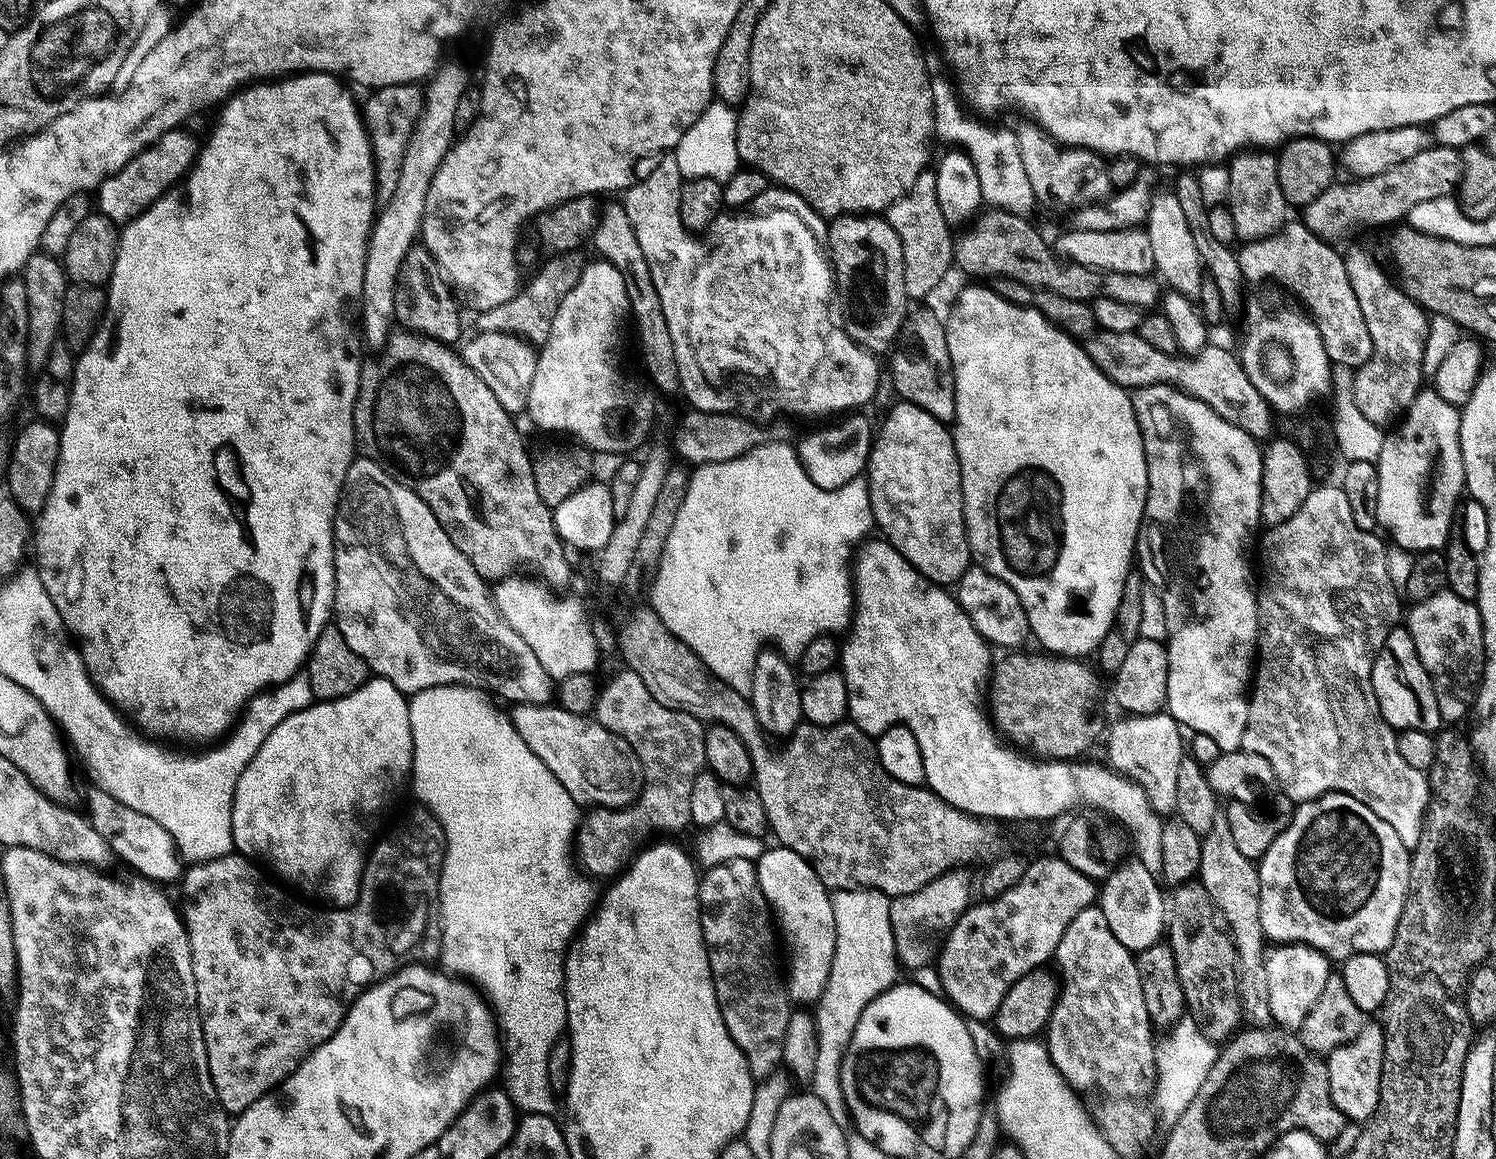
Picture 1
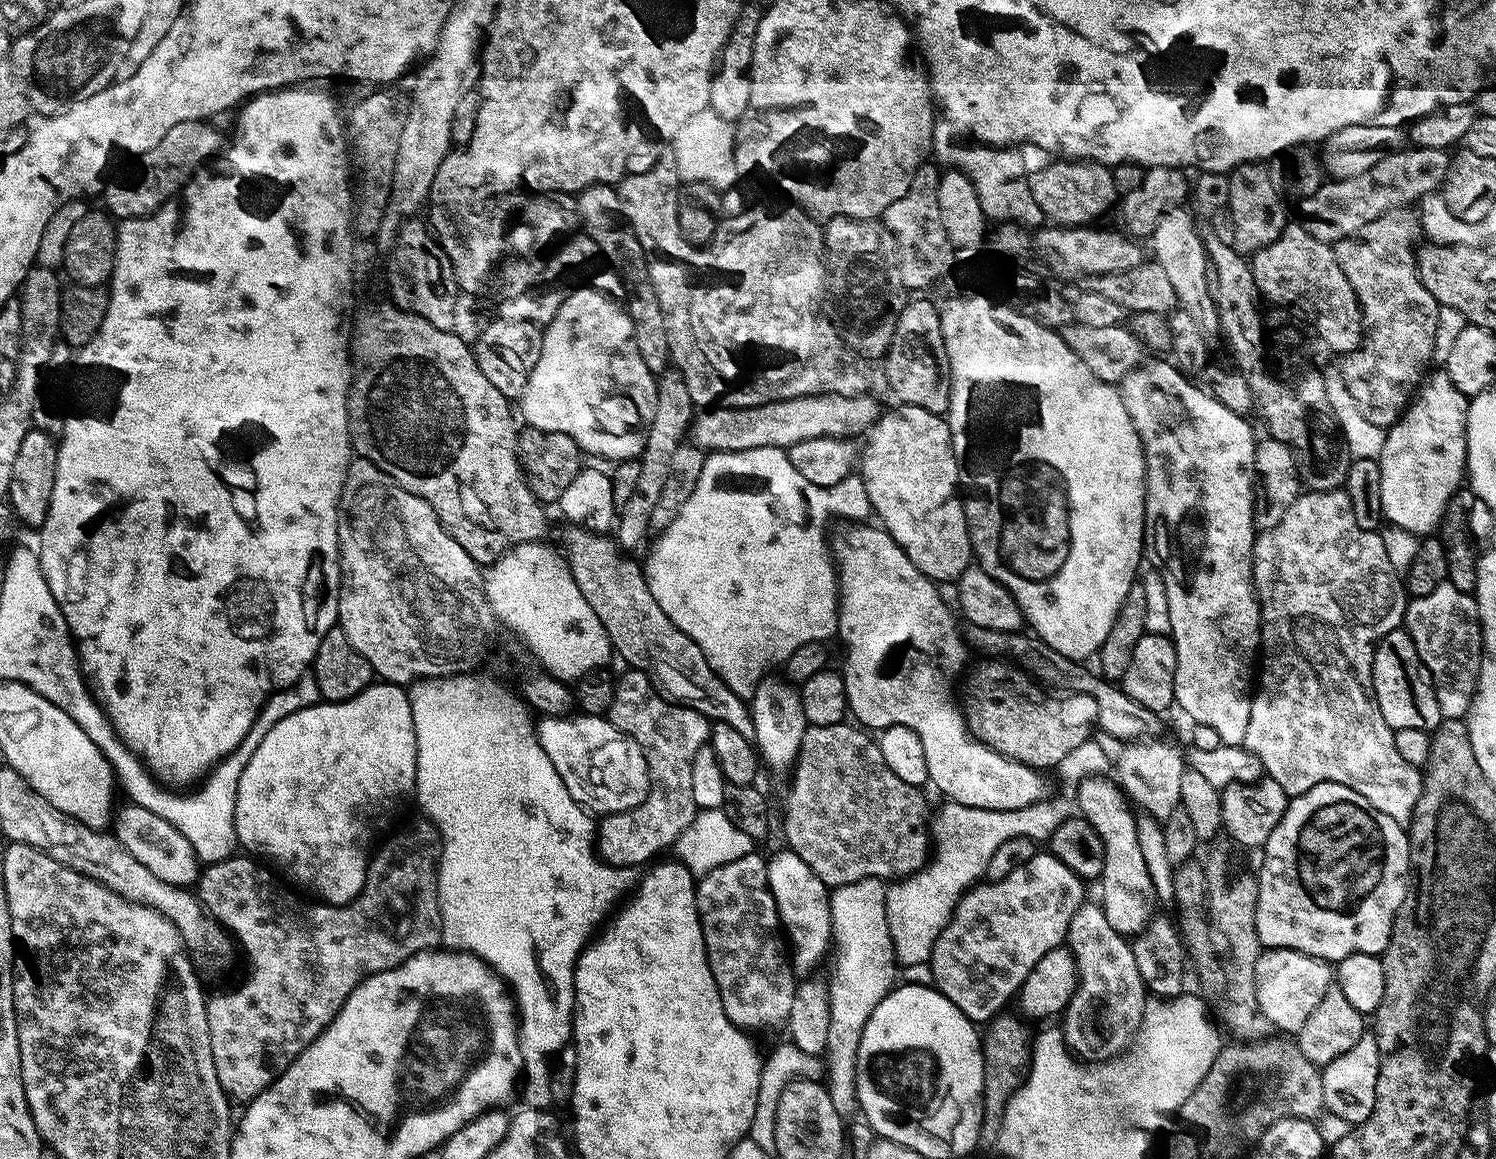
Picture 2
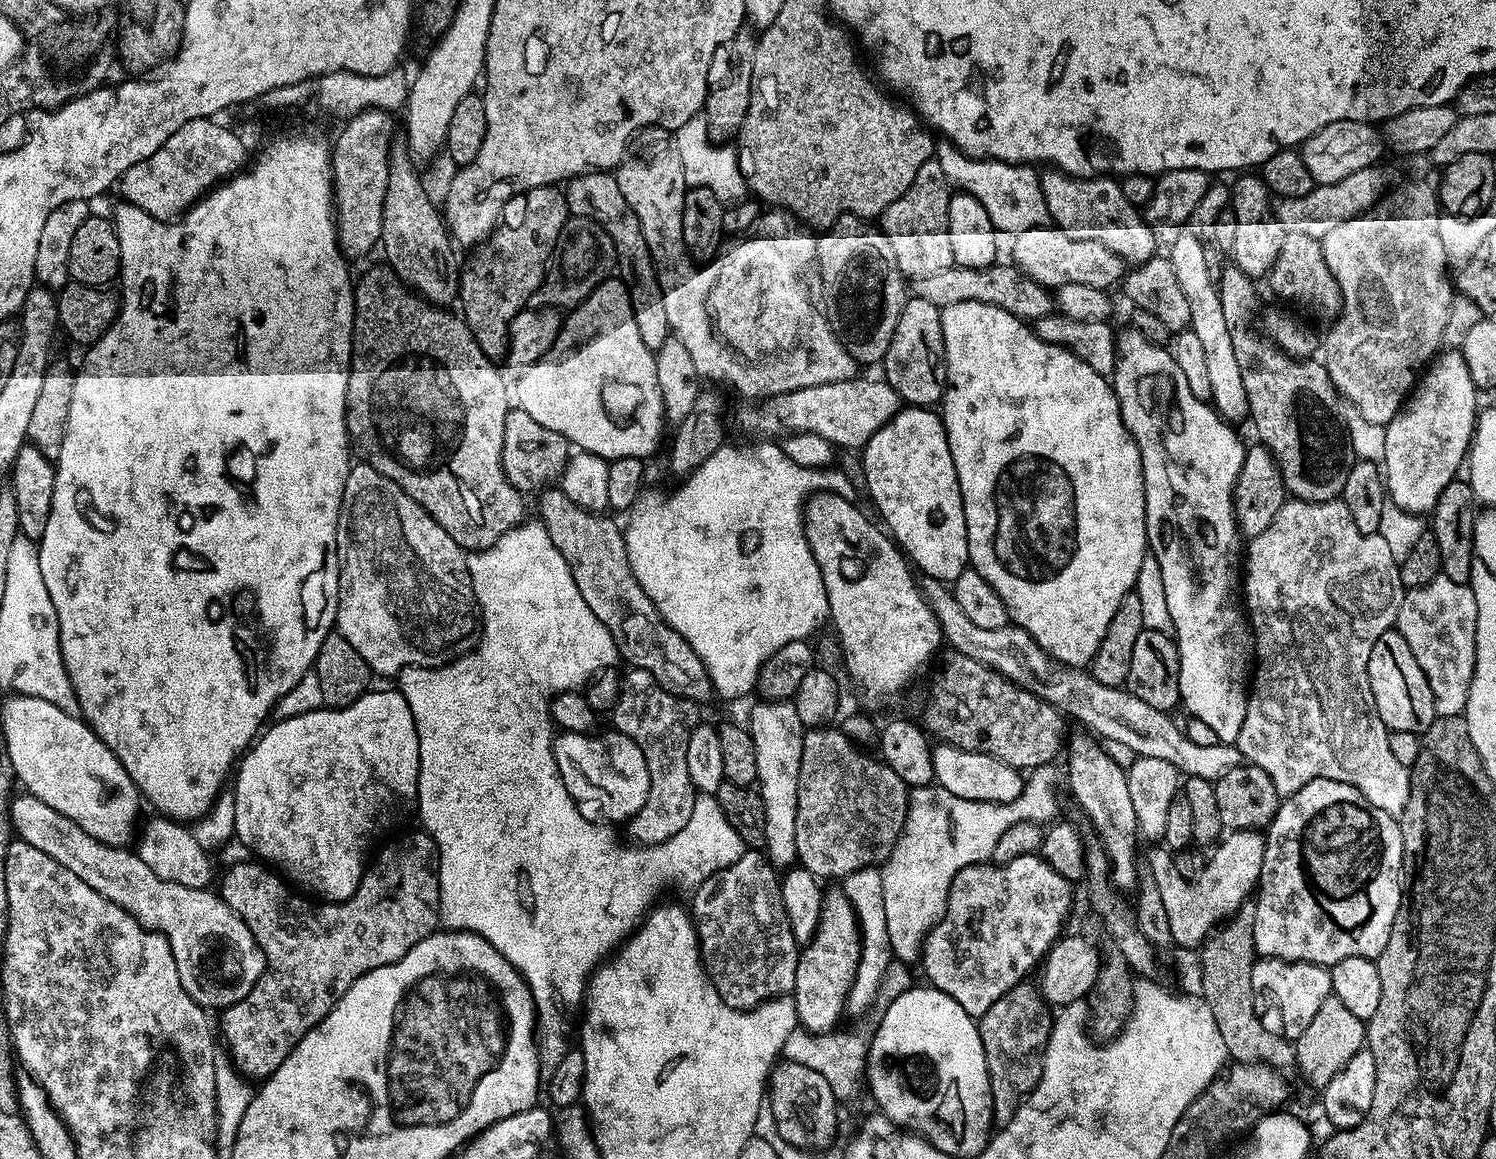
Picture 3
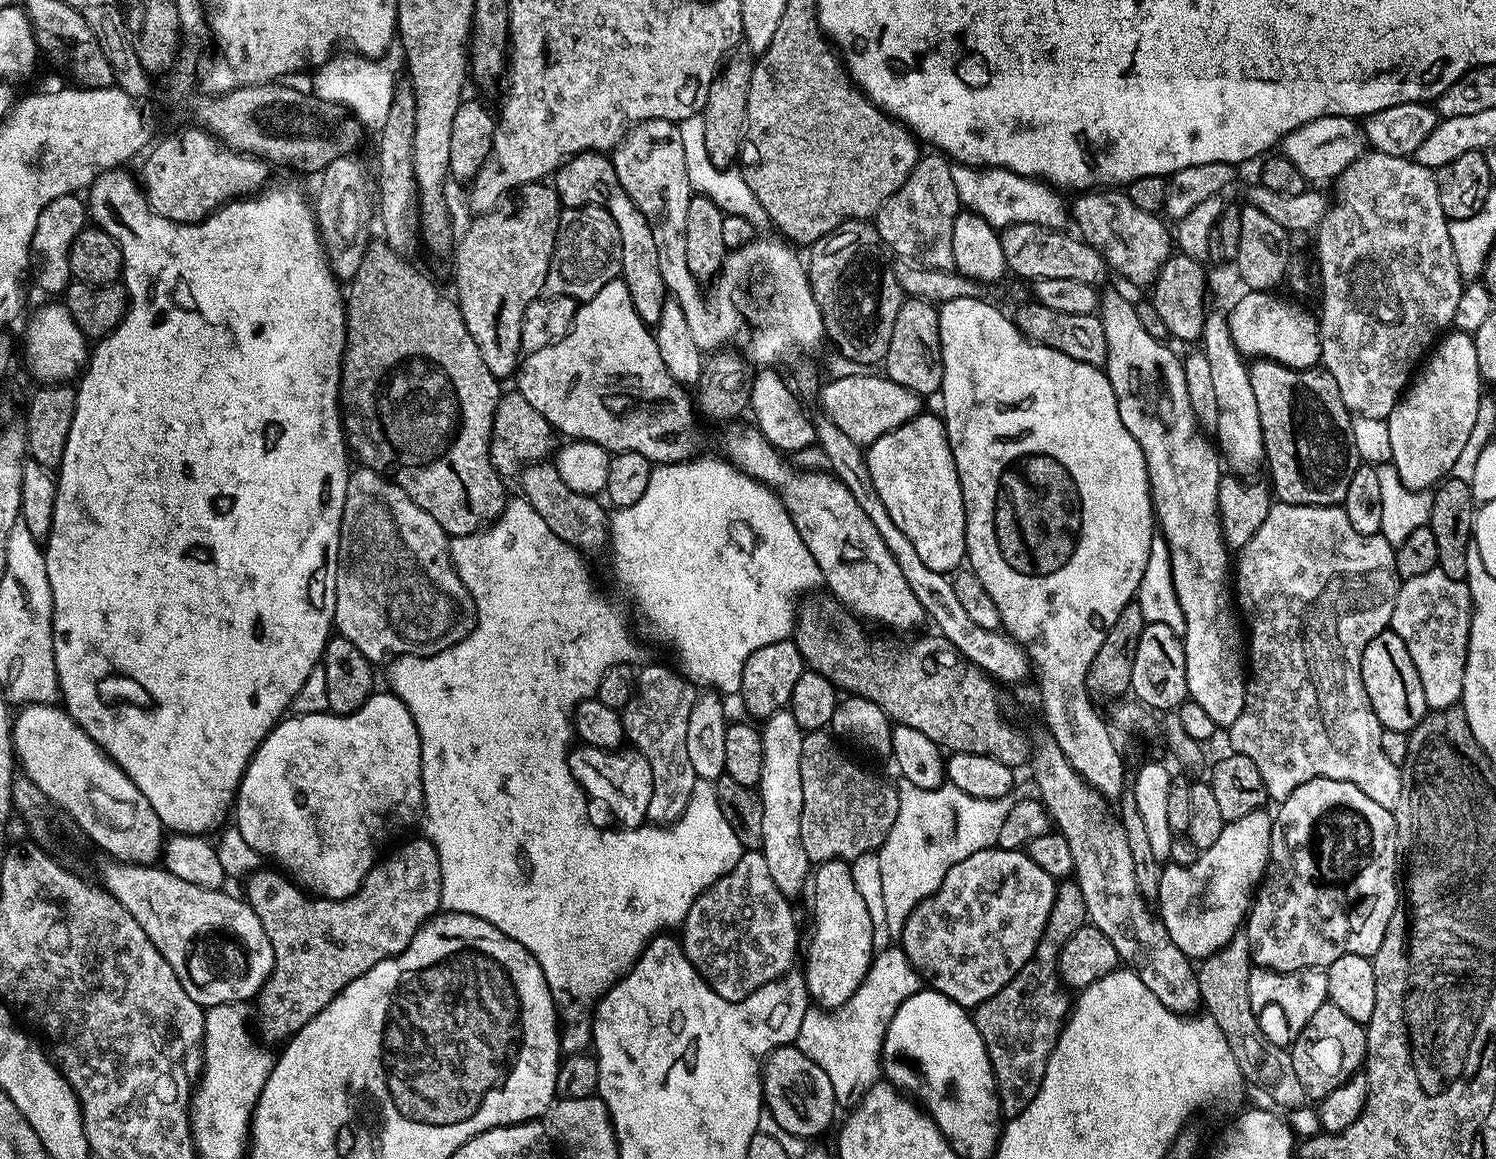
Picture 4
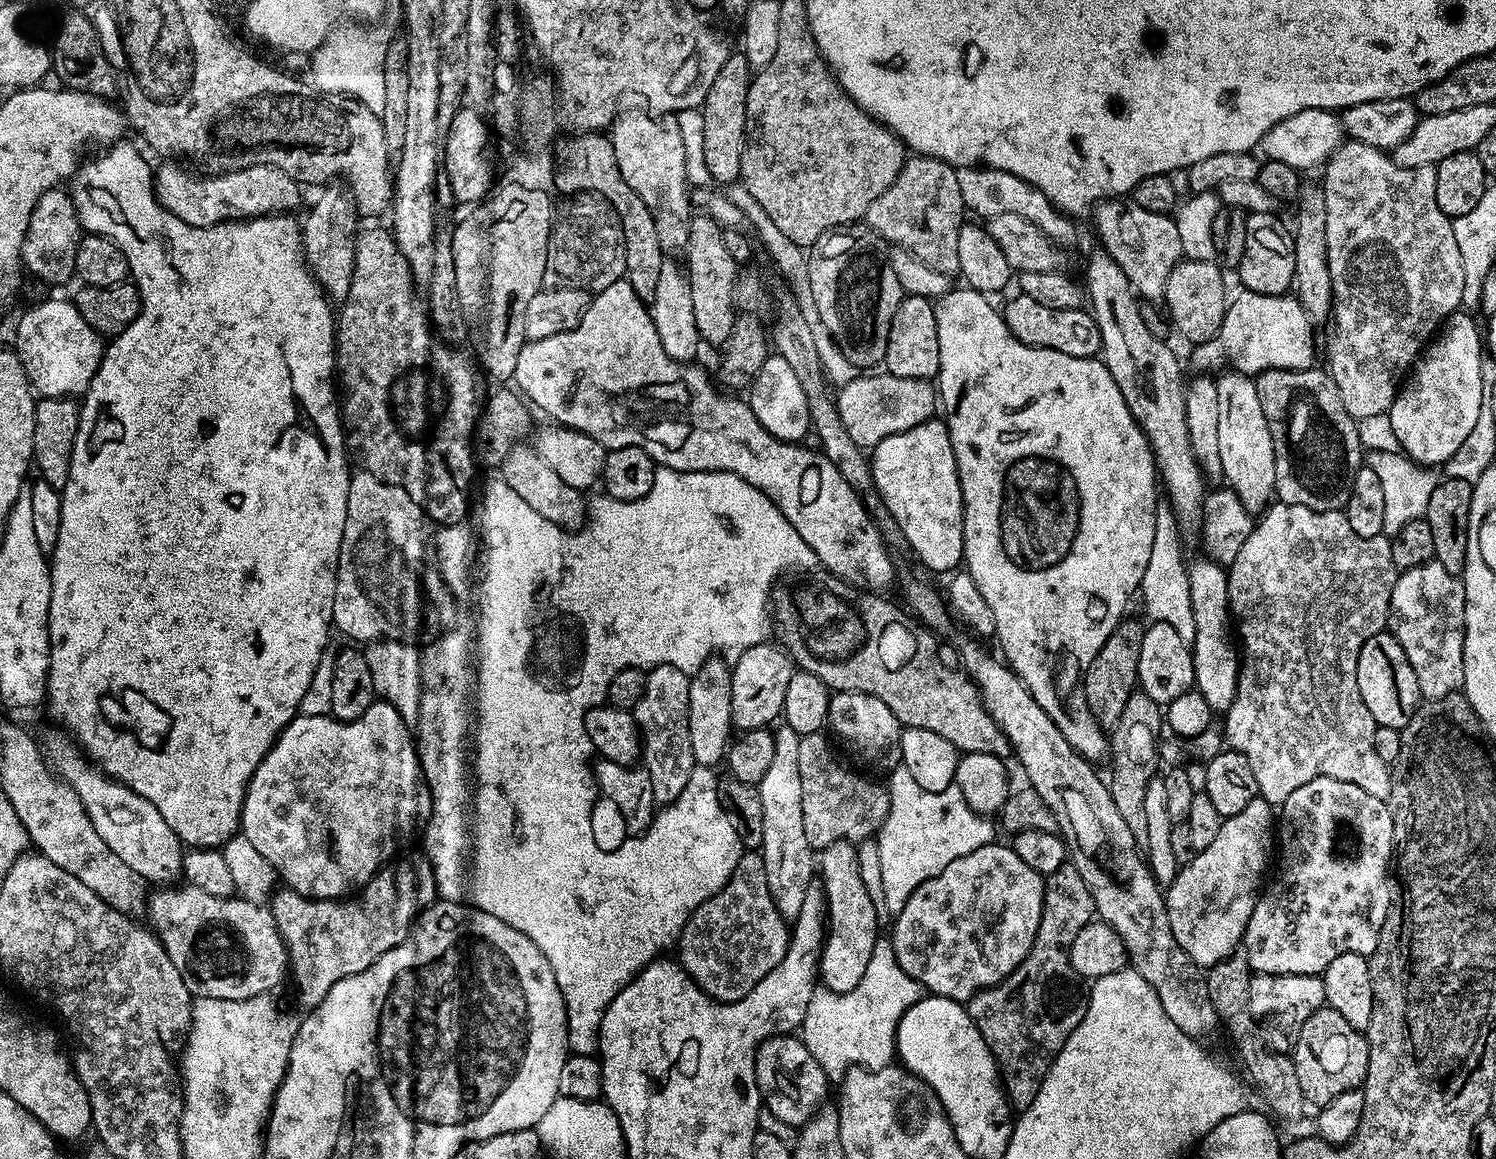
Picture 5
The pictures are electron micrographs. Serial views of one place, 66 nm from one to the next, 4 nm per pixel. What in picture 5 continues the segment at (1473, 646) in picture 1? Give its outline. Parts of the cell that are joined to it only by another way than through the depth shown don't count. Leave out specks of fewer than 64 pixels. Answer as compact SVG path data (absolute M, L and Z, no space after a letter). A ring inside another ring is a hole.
M1435 562L1414 566L1397 575L1390 594L1388 628L1402 650L1406 650L1424 700L1442 698L1463 689L1465 626L1466 594L1461 577L1450 575Z

